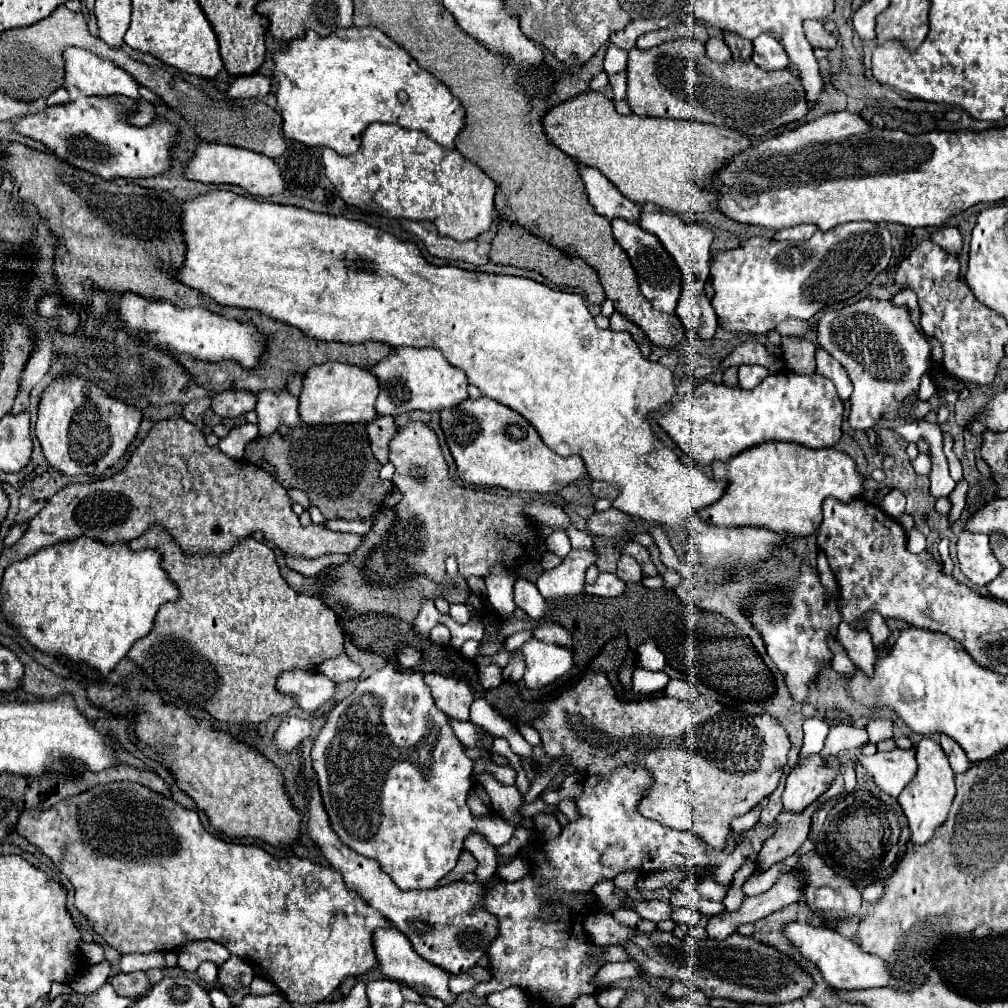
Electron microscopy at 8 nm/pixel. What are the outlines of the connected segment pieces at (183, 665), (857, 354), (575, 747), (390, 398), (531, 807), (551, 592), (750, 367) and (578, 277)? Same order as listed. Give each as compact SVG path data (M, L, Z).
M156 526L140 538L130 540L128 548L136 552L146 548L158 550L162 554L162 568L172 578L174 586L178 586L180 598L164 604L158 610L152 630L144 638L136 640L126 658L140 666L142 672L170 696L204 708L224 726L264 722L270 716L298 708L296 698L276 690L280 674L288 670L316 672L322 662L346 654L344 630L340 628L334 610L318 596L300 596L296 590L292 590L280 576L272 548L256 542L254 538L238 542L230 554L218 558L200 554L192 558L180 550L166 530Z
M866 298L842 310L826 312L818 322L818 344L846 368L854 384L848 416L852 428L868 430L880 418L924 418L930 410L928 402L922 400L914 410L902 408L902 400L918 392L920 376L926 372L930 356L930 344L910 322L904 306Z
M586 674L576 686L572 686L570 690L562 692L556 700L548 702L544 706L544 714L540 718L534 720L534 728L540 732L540 738L542 738L542 746L546 750L548 756L552 758L568 758L568 766L574 768L574 772L578 774L584 774L584 776L598 776L598 778L606 778L610 776L614 770L618 770L620 766L632 766L632 768L646 768L648 774L652 776L652 786L644 792L644 796L640 798L638 802L638 812L650 820L656 820L658 824L662 826L668 826L668 828L674 828L674 830L692 830L706 846L714 848L714 850L724 850L726 848L726 838L730 834L730 824L734 818L738 816L744 816L746 812L750 812L764 796L772 794L778 786L778 780L782 776L782 768L786 766L786 754L790 750L790 740L788 740L788 734L780 728L780 724L770 718L770 716L746 716L746 714L740 714L736 710L730 710L730 708L724 708L722 704L718 704L716 700L712 698L706 698L706 696L698 696L696 700L692 702L684 702L684 700L676 700L676 698L668 698L668 696L654 696L654 698L646 698L646 700L640 700L640 702L620 702L616 696L614 696L614 690L612 686L608 684L606 676L604 674Z
M394 348L394 352L396 354L384 358L380 366L372 368L372 374L380 380L380 396L376 400L376 410L380 416L396 416L412 410L440 412L468 400L466 374L454 366L448 366L440 350Z
M538 798L533 802L525 803L520 809L520 812L522 812L522 815L525 818L532 818L542 812L555 816L556 809L557 806L548 806L540 798Z
M570 550L560 566L544 570L536 582L540 594L546 600L552 598L574 598L584 592L584 572L596 562L596 552Z
M746 364L738 368L738 386L742 390L752 390L754 386L758 386L764 378L768 376L768 370L764 366L754 366L754 364Z
M500 220L500 224L498 224L498 234L494 238L494 250L492 250L492 262L536 270L536 272L540 272L546 280L550 280L556 286L568 286L568 288L582 290L586 294L588 302L592 302L592 304L602 304L604 298L606 298L604 296L604 288L598 282L598 274L584 260L560 252L558 248L550 246L542 238L532 236L522 226L510 224L506 220Z

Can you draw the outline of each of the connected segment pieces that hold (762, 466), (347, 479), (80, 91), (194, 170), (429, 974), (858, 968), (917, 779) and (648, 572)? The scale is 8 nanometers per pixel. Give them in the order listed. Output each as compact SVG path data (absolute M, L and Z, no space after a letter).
M768 442L738 454L728 462L714 462L712 464L714 478L726 478L730 484L726 488L724 498L720 502L704 508L700 518L714 526L764 526L778 534L786 534L790 538L810 538L818 532L822 524L822 502L824 498L832 496L844 504L860 498L864 494L866 478L858 472L856 462L836 450L836 448L822 448L822 450L808 450L804 446L784 444L784 442Z
M302 424L300 428L290 430L288 436L274 432L268 442L256 438L246 446L248 462L258 464L262 458L276 468L282 486L304 490L310 504L318 506L326 520L368 520L392 492L392 482L378 478L380 462L376 462L370 450L366 426Z
M68 48L64 50L64 80L62 88L70 94L70 100L76 100L80 96L110 96L110 94L122 94L128 98L136 98L142 102L138 94L138 82L124 72L122 68L94 56L88 50L82 48Z
M202 142L196 148L196 154L188 166L186 178L198 180L204 184L236 184L256 198L270 198L276 194L284 194L288 190L288 184L282 178L282 172L272 158L264 154L256 154L252 150L244 150L228 144L212 144L212 142Z
M376 930L374 952L376 952L376 958L380 962L382 974L388 976L390 980L400 980L406 986L414 988L422 996L440 998L446 1006L456 1002L456 996L450 992L450 986L448 986L450 974L446 970L438 968L436 964L430 964L428 960L424 960L420 954L416 954L416 950L412 948L412 944L408 942L408 938L402 932L398 932L398 930Z
M790 922L782 928L782 934L788 938L788 942L796 948L798 954L804 956L804 960L812 962L826 984L838 990L860 990L860 988L876 988L876 986L888 986L894 980L886 972L886 962L882 962L878 956L862 952L856 942L850 938L844 938L832 928L826 926L814 926L806 922Z
M922 738L922 742L916 746L916 762L918 762L918 772L898 796L898 804L902 806L908 818L912 842L924 844L934 834L936 826L940 826L946 820L956 794L956 786L954 786L954 772L948 764L948 758L944 756L940 744L934 742L932 738Z
M610 508L606 512L594 512L588 522L586 522L588 530L596 536L606 536L610 542L616 544L616 548L620 550L620 554L628 554L632 558L636 558L636 562L642 566L644 576L654 576L656 568L650 562L648 550L634 540L636 534L636 524L632 520L632 516L622 514L616 508Z

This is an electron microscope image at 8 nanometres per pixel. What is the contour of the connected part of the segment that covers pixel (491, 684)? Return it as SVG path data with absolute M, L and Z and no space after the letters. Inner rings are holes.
M488 666L484 670L484 674L480 676L480 682L484 686L484 690L490 690L490 688L498 688L502 684L502 670L498 666Z

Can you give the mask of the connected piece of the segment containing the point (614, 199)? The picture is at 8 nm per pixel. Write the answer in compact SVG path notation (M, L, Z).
M580 166L580 178L584 184L584 190L588 194L590 204L594 210L610 220L614 218L624 218L628 222L636 222L642 206L636 202L630 202L622 192L606 178L598 168L588 168Z

